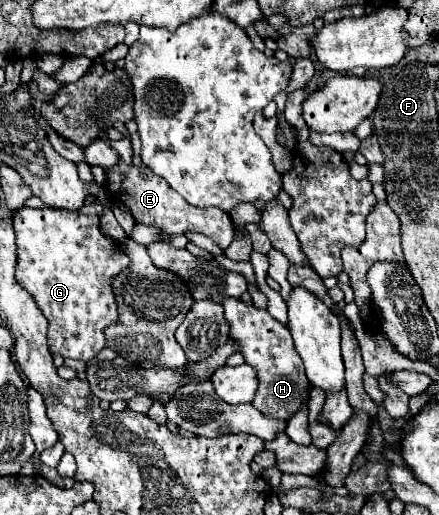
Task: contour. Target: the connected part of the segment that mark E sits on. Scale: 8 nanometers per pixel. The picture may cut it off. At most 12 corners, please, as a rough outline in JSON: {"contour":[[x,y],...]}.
{"contour":[[144,163],[106,171],[110,199],[136,223],[202,233],[226,249],[226,211],[198,209]]}

